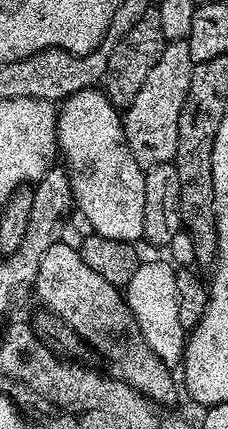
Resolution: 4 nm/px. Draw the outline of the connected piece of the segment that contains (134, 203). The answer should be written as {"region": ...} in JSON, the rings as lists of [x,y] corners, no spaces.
{"region":[[[100,87],[84,88],[60,101],[57,113],[57,147],[69,173],[76,211],[85,215],[92,231],[103,238],[133,244],[145,235],[145,172],[135,162],[125,138],[123,116]]]}

